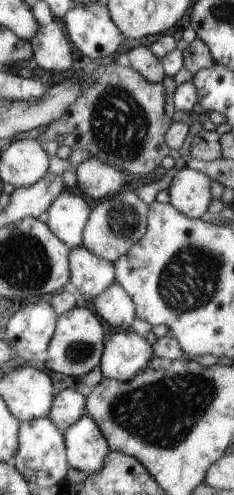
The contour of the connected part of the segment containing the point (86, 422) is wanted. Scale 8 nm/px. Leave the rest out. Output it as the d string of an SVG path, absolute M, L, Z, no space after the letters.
M84 414L64 433L69 465L89 475L101 472L111 450L97 421Z

